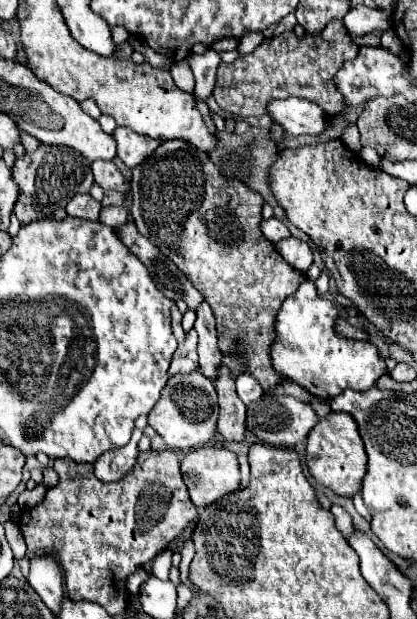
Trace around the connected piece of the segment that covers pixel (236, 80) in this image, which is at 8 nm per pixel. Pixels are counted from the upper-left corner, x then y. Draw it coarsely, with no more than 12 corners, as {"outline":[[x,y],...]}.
{"outline":[[342,21],[220,63],[214,99],[260,117],[302,97],[345,113],[332,77],[358,53]]}

